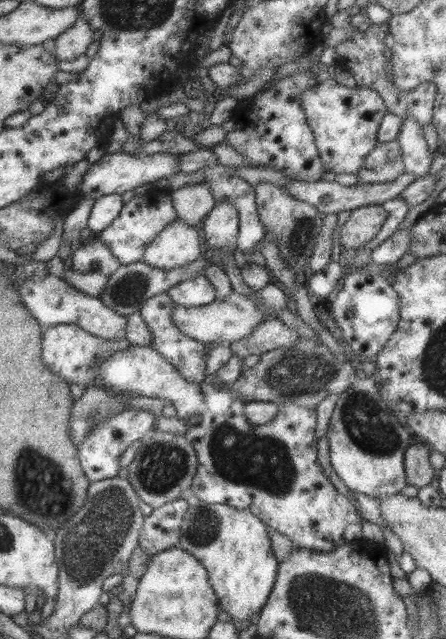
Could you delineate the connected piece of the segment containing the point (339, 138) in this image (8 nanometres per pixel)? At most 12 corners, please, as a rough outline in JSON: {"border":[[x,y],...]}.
{"border":[[369,87],[299,94],[321,164],[353,174],[386,108]]}

